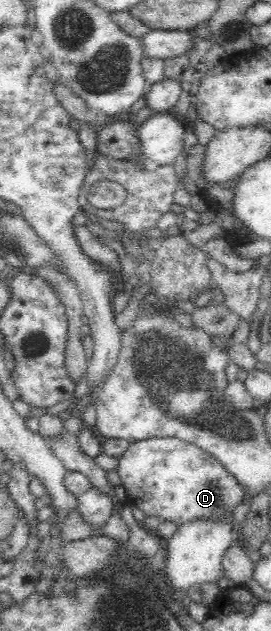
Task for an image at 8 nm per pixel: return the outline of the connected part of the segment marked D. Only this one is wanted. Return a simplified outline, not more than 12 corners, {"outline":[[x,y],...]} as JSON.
{"outline":[[176,437],[117,458],[126,500],[177,527],[234,524],[249,497],[213,455]]}

